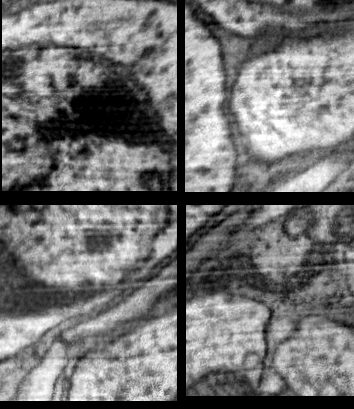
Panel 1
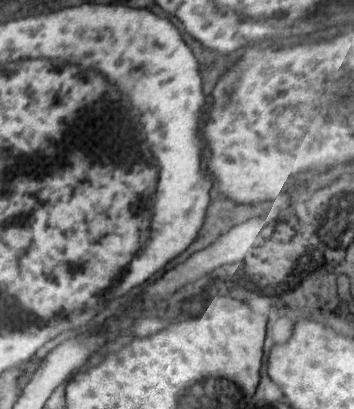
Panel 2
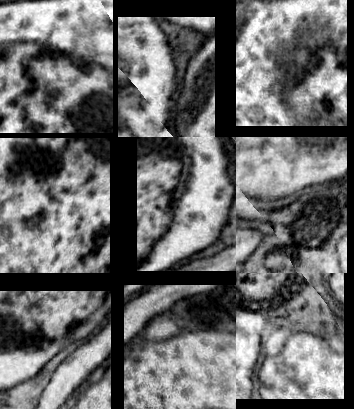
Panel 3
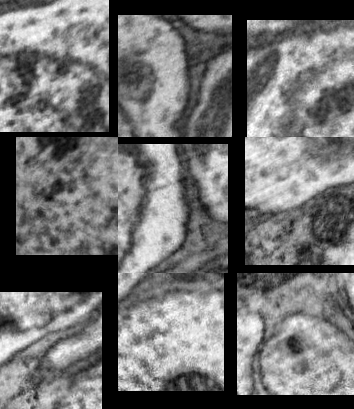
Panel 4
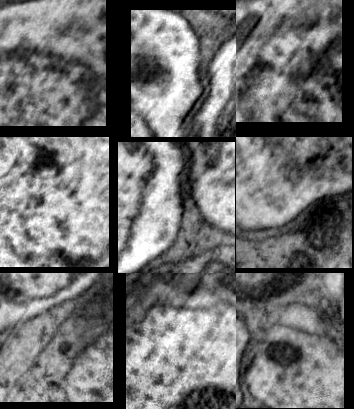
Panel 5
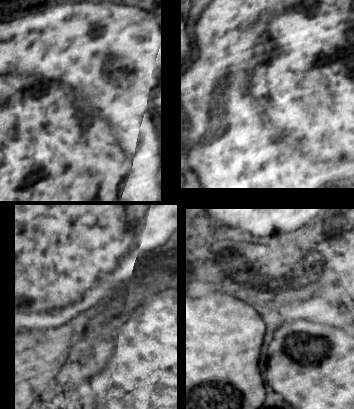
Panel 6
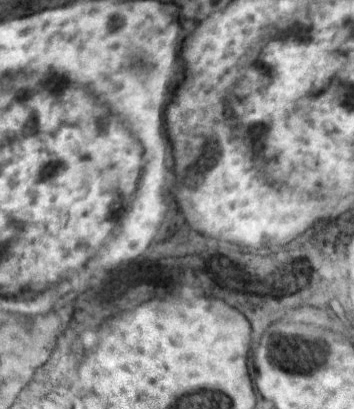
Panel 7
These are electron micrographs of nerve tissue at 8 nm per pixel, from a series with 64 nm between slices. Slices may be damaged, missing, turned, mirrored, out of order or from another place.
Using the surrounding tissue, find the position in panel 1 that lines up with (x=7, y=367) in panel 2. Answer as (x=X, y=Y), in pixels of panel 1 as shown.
(x=17, y=345)

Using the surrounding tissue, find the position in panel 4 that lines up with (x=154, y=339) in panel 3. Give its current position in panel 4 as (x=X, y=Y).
(x=139, y=306)

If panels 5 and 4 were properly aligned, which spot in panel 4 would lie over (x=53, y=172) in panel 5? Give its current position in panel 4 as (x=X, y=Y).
(x=78, y=163)

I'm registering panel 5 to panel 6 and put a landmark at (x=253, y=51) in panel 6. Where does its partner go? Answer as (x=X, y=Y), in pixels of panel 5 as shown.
(x=236, y=64)

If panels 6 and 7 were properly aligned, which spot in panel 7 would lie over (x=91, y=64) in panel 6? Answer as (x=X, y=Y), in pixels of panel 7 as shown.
(x=110, y=57)

